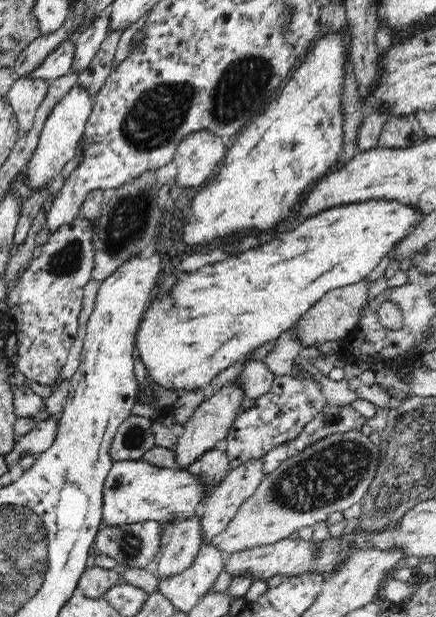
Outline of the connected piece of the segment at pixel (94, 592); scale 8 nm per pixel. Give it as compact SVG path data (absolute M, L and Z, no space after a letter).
M93 566L81 574L76 591L87 598L103 598L107 590L121 582L121 576L117 571Z

